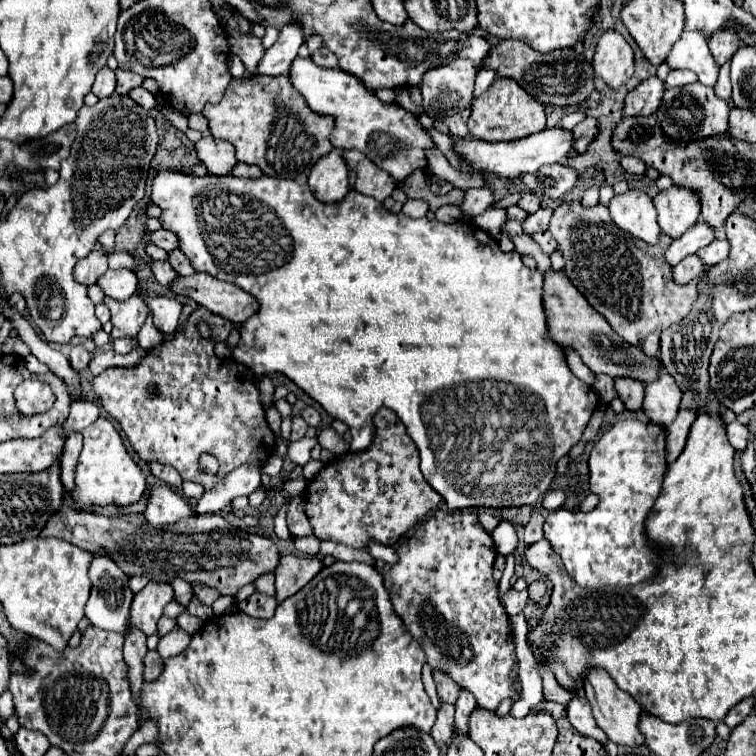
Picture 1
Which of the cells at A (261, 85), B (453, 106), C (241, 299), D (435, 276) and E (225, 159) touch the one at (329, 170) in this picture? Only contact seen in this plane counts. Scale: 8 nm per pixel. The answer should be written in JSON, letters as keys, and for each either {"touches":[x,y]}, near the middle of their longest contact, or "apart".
{"A":{"touches":[316,162]},"B":"apart","C":"apart","D":{"touches":[321,200]},"E":"apart"}

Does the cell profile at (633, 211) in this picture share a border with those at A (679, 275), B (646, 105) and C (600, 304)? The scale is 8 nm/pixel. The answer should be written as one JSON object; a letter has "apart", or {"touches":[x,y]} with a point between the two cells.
{"A":"apart","B":"apart","C":{"touches":[621,229]}}

